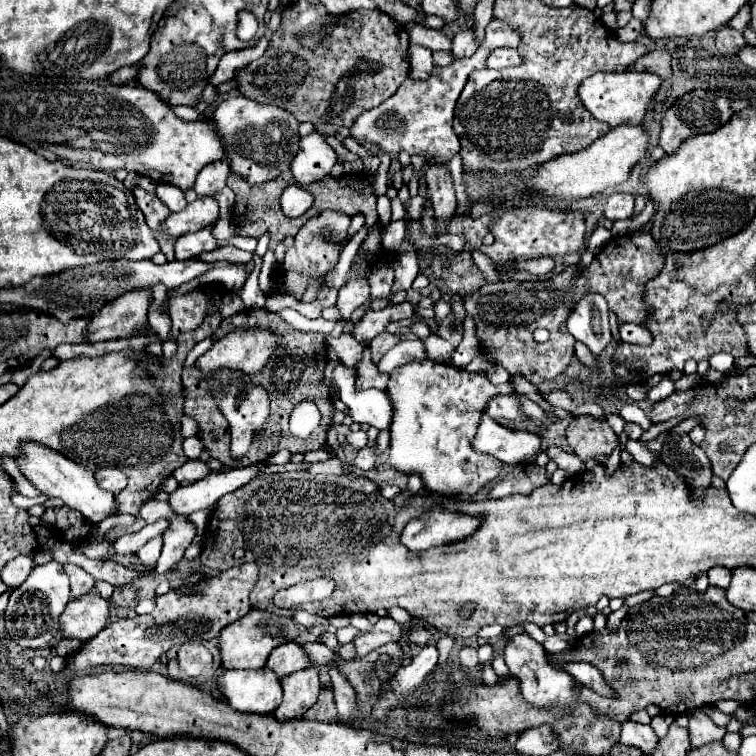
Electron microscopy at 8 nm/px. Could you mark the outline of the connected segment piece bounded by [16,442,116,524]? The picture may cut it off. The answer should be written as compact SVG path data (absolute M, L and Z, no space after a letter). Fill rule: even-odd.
M28 442L28 444L20 446L20 458L16 458L16 464L18 464L20 472L26 476L26 480L34 484L34 488L38 488L42 494L46 494L50 498L52 496L62 498L66 506L70 506L72 510L78 510L92 524L104 520L116 508L114 494L100 490L100 486L96 484L94 474L90 470L64 458L58 450L38 446L38 442Z

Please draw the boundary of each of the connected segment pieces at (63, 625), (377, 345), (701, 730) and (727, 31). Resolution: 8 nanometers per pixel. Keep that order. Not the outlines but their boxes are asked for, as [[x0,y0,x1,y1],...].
[[60,592,108,642],[370,332,402,364],[688,710,726,748],[716,26,746,54]]

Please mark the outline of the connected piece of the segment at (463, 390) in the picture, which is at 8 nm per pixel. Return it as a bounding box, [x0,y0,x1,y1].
[386,358,514,500]

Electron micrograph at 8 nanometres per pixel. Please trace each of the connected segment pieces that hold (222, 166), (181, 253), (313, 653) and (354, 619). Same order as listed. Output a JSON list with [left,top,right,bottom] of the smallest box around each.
[[196,160,230,196],[174,226,216,260],[302,642,334,666],[349,612,372,631]]

